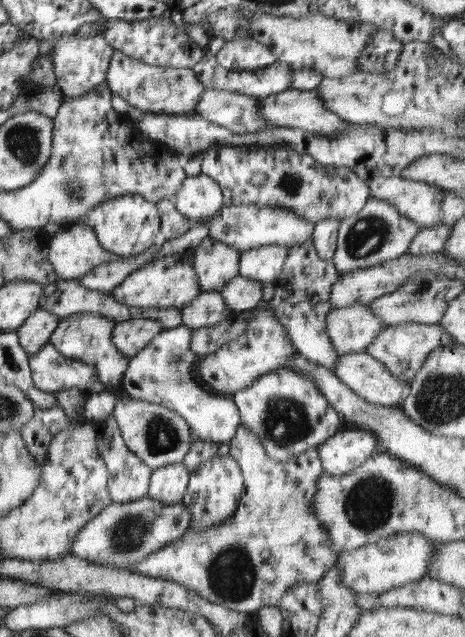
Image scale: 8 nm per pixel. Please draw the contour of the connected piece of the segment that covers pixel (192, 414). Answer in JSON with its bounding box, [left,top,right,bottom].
[120,324,241,446]

